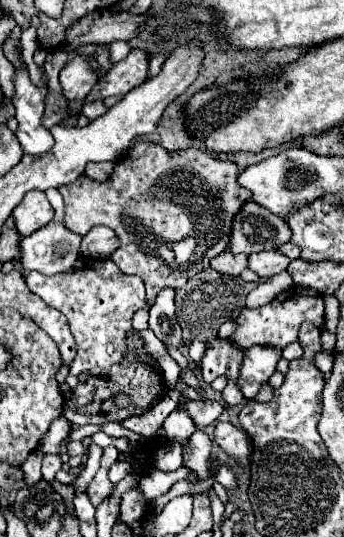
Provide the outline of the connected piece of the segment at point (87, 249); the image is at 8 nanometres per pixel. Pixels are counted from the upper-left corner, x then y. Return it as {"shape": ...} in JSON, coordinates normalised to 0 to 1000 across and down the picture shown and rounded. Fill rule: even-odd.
{"shape":[[[299,423],[299,426],[270,426],[241,441],[235,471],[270,482],[311,482],[340,460],[346,460],[346,445],[334,430],[323,430],[317,423]]]}

